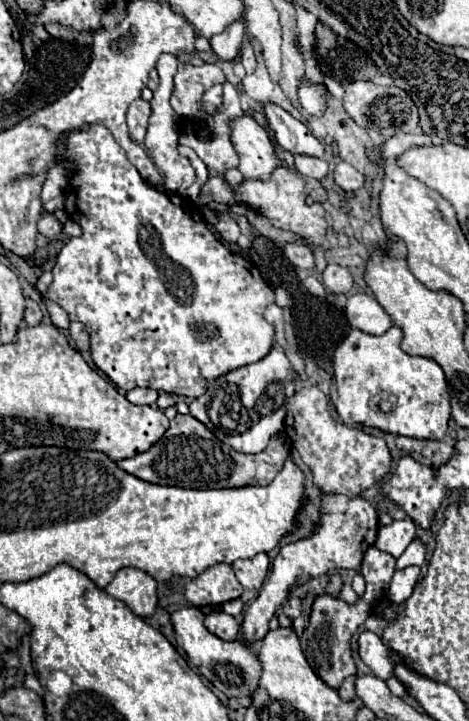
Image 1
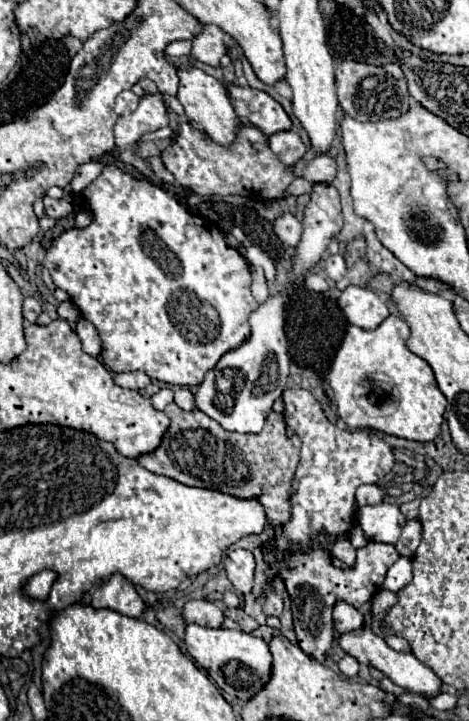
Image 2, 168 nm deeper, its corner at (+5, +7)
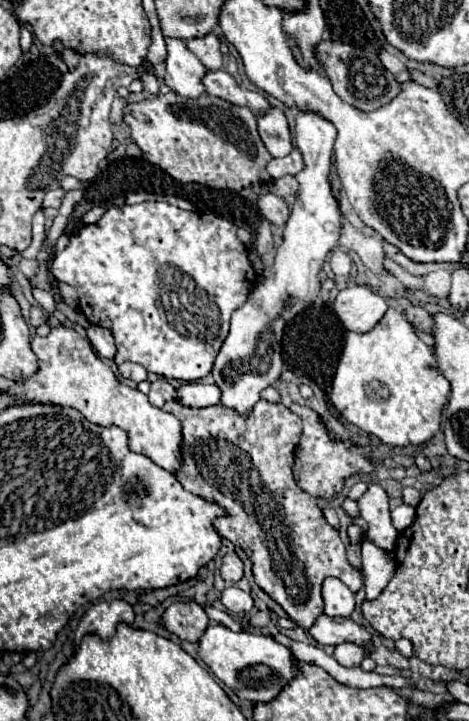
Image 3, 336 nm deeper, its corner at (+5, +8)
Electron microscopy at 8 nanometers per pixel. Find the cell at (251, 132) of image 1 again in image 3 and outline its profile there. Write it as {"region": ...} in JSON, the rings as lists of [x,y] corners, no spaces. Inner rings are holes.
{"region":[[[166,38],[168,58],[166,58],[166,76],[164,82],[176,94],[184,98],[206,96],[206,86],[202,84],[206,76],[206,66],[186,48],[184,40]]]}

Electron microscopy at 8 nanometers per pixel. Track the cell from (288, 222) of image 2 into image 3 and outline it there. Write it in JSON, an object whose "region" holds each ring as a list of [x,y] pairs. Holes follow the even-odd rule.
{"region":[[[266,194],[266,196],[260,196],[258,200],[258,208],[260,208],[260,214],[270,220],[272,224],[276,226],[286,226],[288,218],[290,218],[290,210],[286,206],[286,202],[274,194]]]}

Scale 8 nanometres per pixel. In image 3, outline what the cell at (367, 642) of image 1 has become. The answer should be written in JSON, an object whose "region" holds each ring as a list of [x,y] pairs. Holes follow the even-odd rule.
{"region":[[[326,578],[322,584],[326,616],[348,618],[354,612],[354,594],[338,578]]]}

